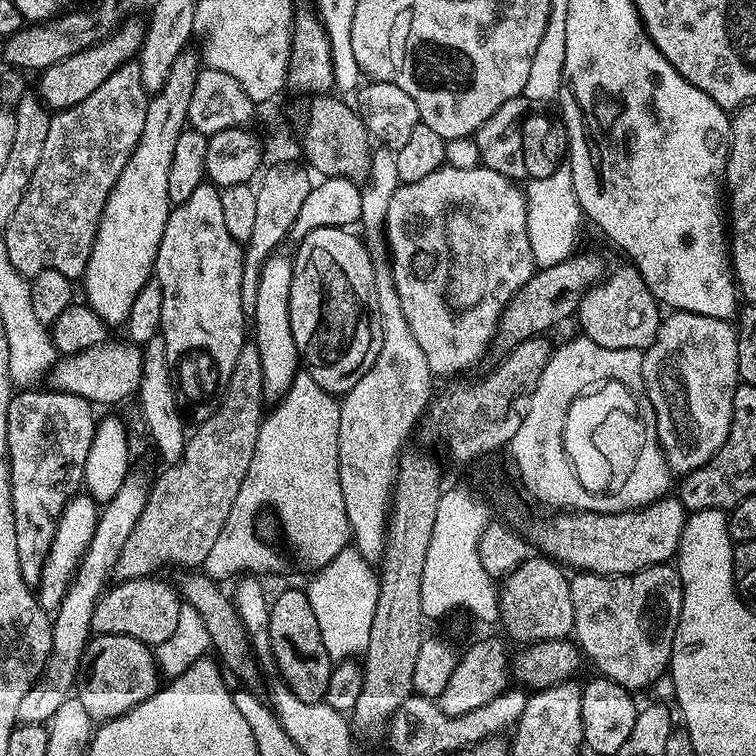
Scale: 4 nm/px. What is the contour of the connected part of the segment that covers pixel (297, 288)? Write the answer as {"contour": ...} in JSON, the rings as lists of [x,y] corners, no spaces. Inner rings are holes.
{"contour":[[[312,228],[310,234],[306,234],[295,245],[296,252],[292,256],[292,281],[290,282],[290,330],[294,330],[294,342],[300,351],[303,367],[322,386],[322,390],[333,394],[343,394],[358,386],[362,374],[374,366],[374,358],[378,358],[378,350],[382,350],[382,326],[380,315],[376,312],[376,291],[374,290],[374,266],[372,256],[368,253],[368,245],[360,240],[348,228]]]}

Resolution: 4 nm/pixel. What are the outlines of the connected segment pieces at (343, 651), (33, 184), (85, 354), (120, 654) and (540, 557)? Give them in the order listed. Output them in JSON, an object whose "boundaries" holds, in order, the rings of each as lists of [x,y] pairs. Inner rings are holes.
{"boundaries":[[[[336,556],[313,576],[316,577],[306,584],[306,591],[314,609],[314,618],[318,618],[318,634],[322,634],[326,654],[334,662],[359,657],[370,642],[374,605],[360,604],[360,594],[356,594],[356,562],[344,562],[344,558]]],[[[129,62],[114,70],[114,74],[110,74],[110,78],[106,78],[106,82],[102,82],[102,86],[98,86],[90,98],[52,116],[50,130],[46,130],[46,150],[42,150],[38,170],[34,170],[34,178],[30,178],[30,186],[26,186],[26,194],[22,194],[22,202],[14,218],[10,218],[8,225],[2,229],[6,254],[14,270],[18,270],[21,276],[31,278],[49,268],[58,270],[58,274],[66,274],[66,278],[73,282],[83,277],[106,198],[110,190],[114,190],[126,162],[142,138],[149,99],[150,93],[146,86],[142,86],[139,63]]],[[[124,338],[114,340],[94,346],[90,350],[82,350],[73,356],[58,359],[50,372],[51,387],[57,392],[78,394],[96,406],[120,404],[131,396],[133,399],[140,391],[144,353],[139,344],[131,343]]],[[[96,634],[84,646],[82,662],[76,675],[75,699],[82,702],[93,722],[113,720],[146,702],[161,687],[162,673],[156,666],[154,652],[138,638],[122,634]]],[[[543,554],[529,555],[522,566],[503,577],[498,597],[499,623],[504,624],[505,630],[514,639],[521,640],[521,645],[537,644],[543,640],[563,640],[574,629],[574,602],[570,598],[569,573]]]]}

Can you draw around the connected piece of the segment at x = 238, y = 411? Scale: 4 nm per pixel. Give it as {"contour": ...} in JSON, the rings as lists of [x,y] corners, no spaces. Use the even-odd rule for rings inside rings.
{"contour":[[[246,342],[238,362],[234,362],[234,374],[230,374],[224,399],[215,414],[195,425],[196,433],[189,435],[184,456],[178,463],[165,467],[156,484],[154,480],[151,485],[146,506],[116,559],[117,581],[151,577],[167,564],[177,564],[180,570],[192,570],[202,564],[226,526],[238,488],[250,467],[265,412],[258,346]]]}

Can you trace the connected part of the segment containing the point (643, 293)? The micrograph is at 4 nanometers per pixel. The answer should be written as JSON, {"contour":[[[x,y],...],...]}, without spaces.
{"contour":[[[631,266],[616,268],[607,273],[599,284],[582,298],[578,309],[579,331],[590,342],[610,350],[646,349],[652,345],[660,329],[661,305],[650,294],[638,269]]]}

